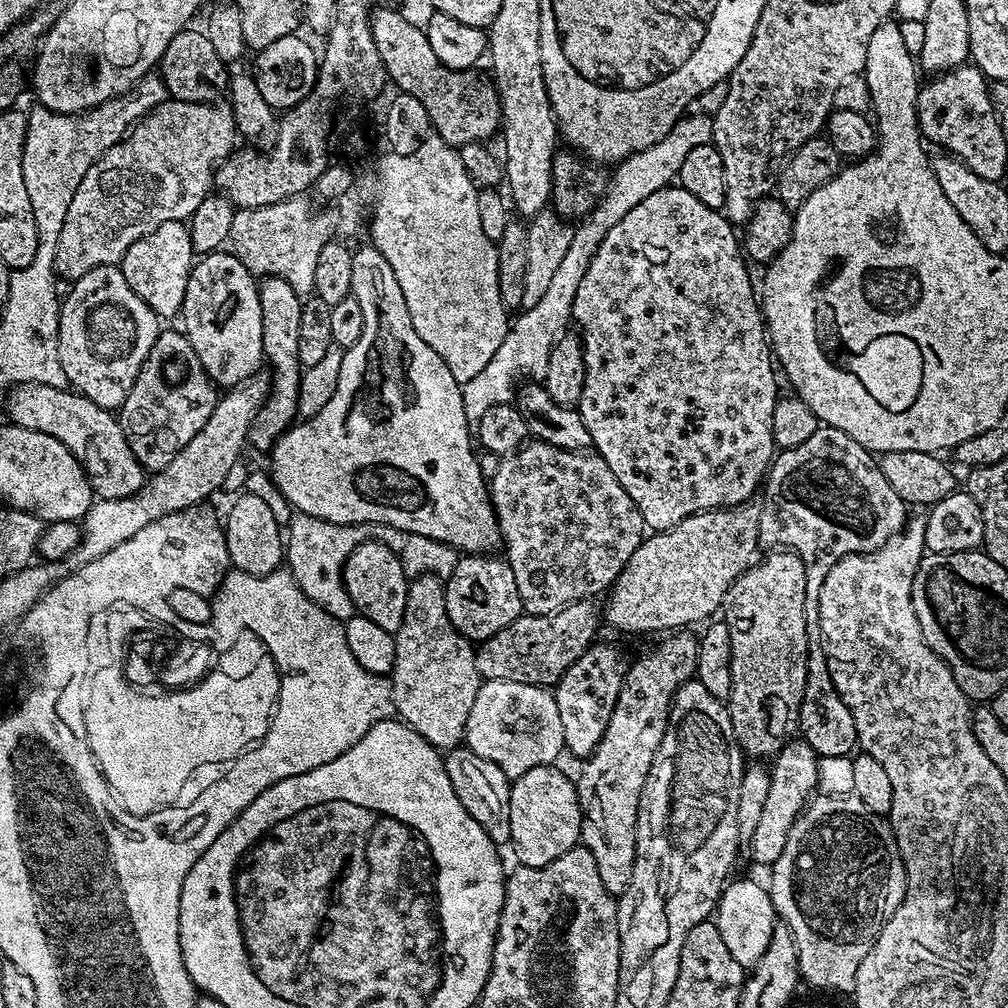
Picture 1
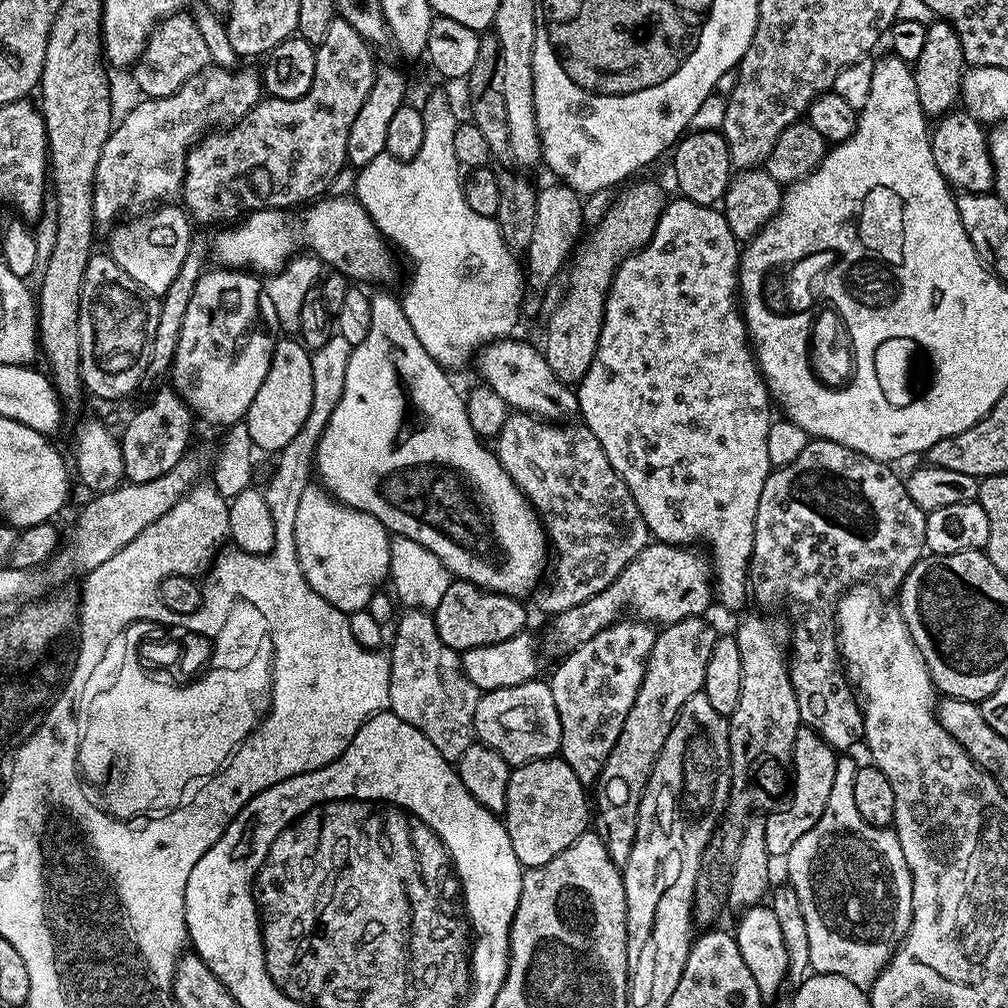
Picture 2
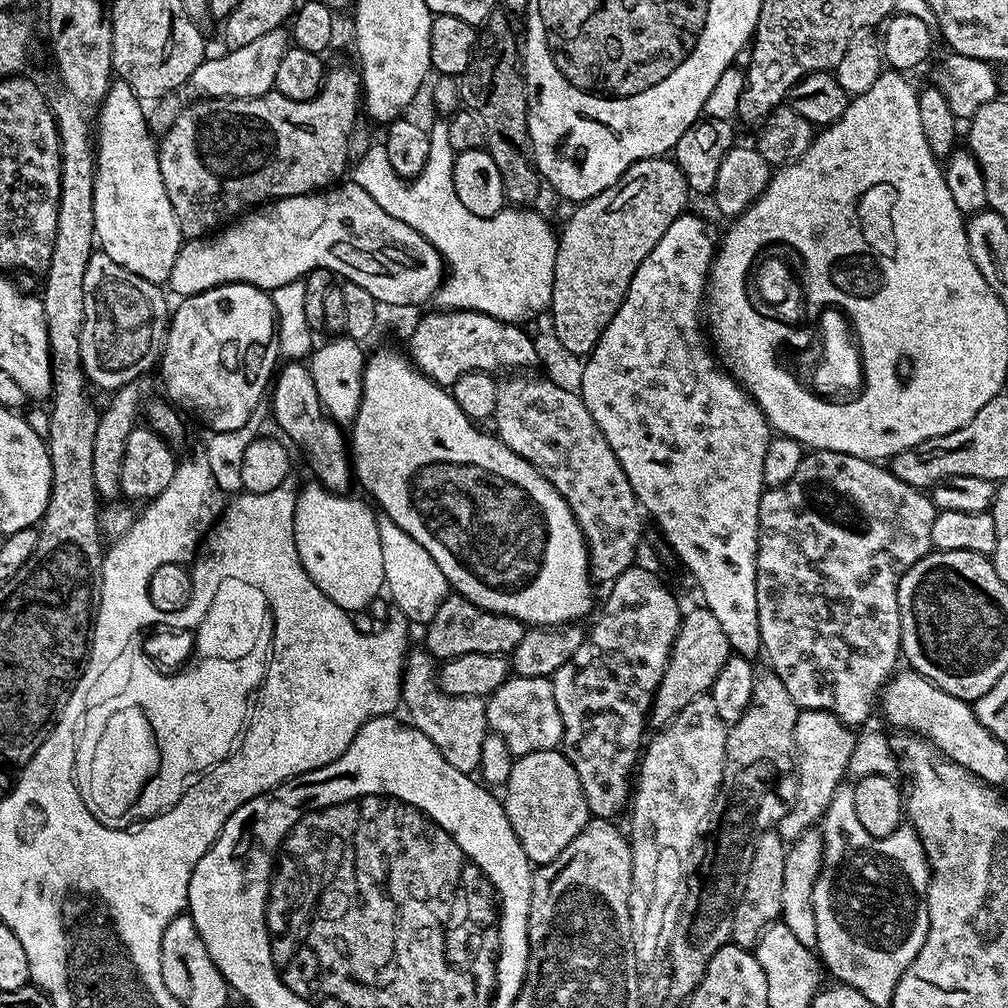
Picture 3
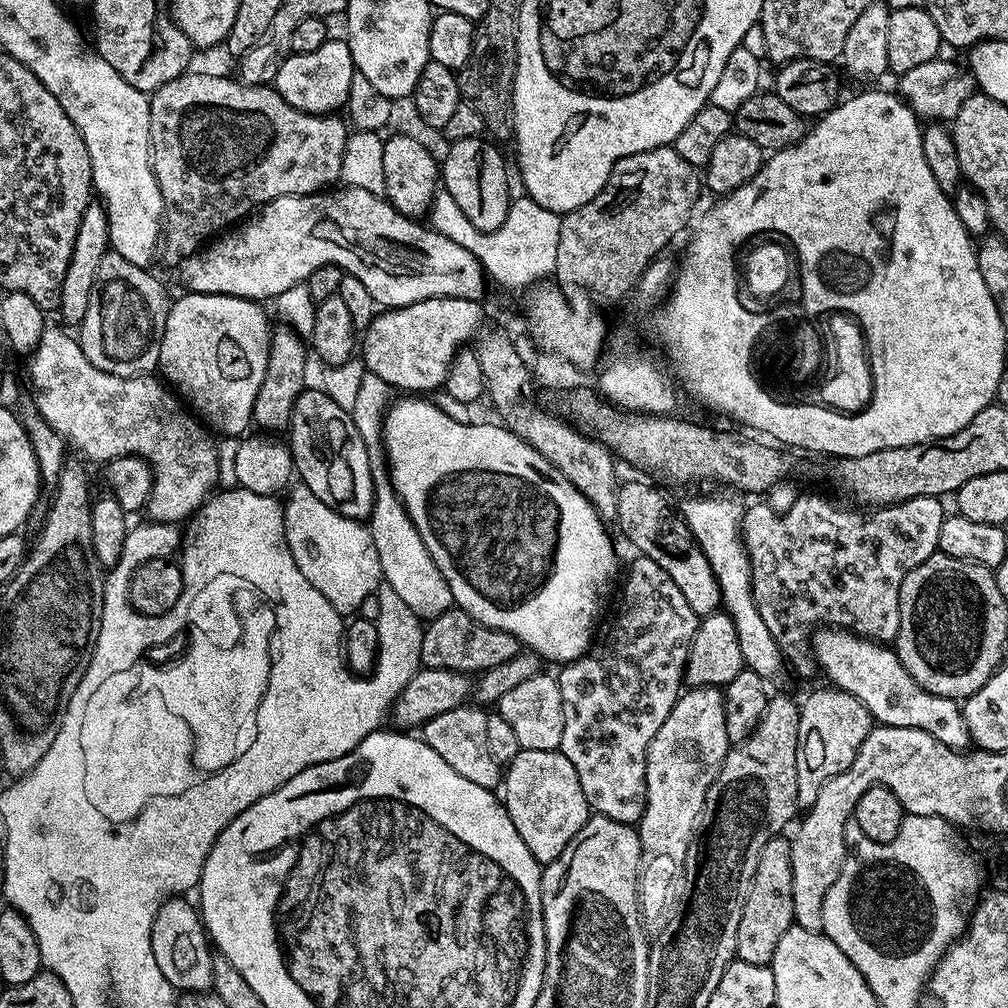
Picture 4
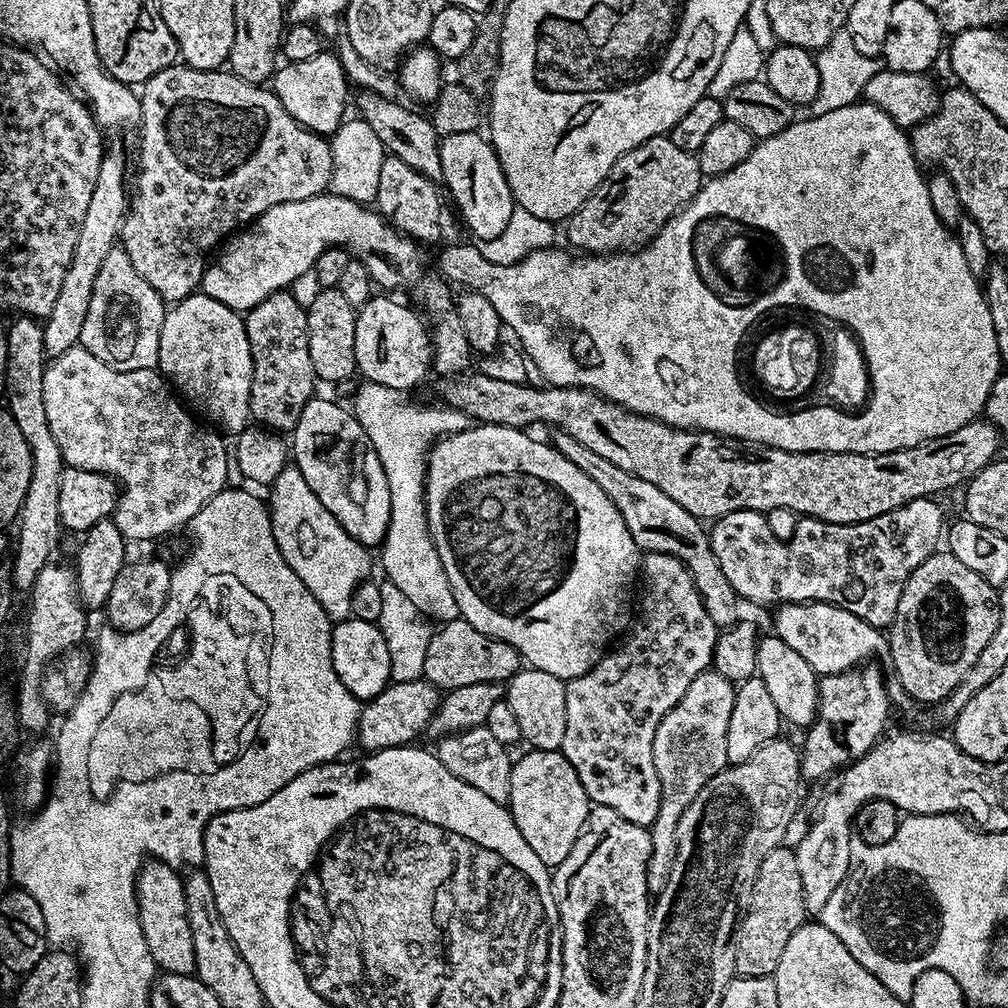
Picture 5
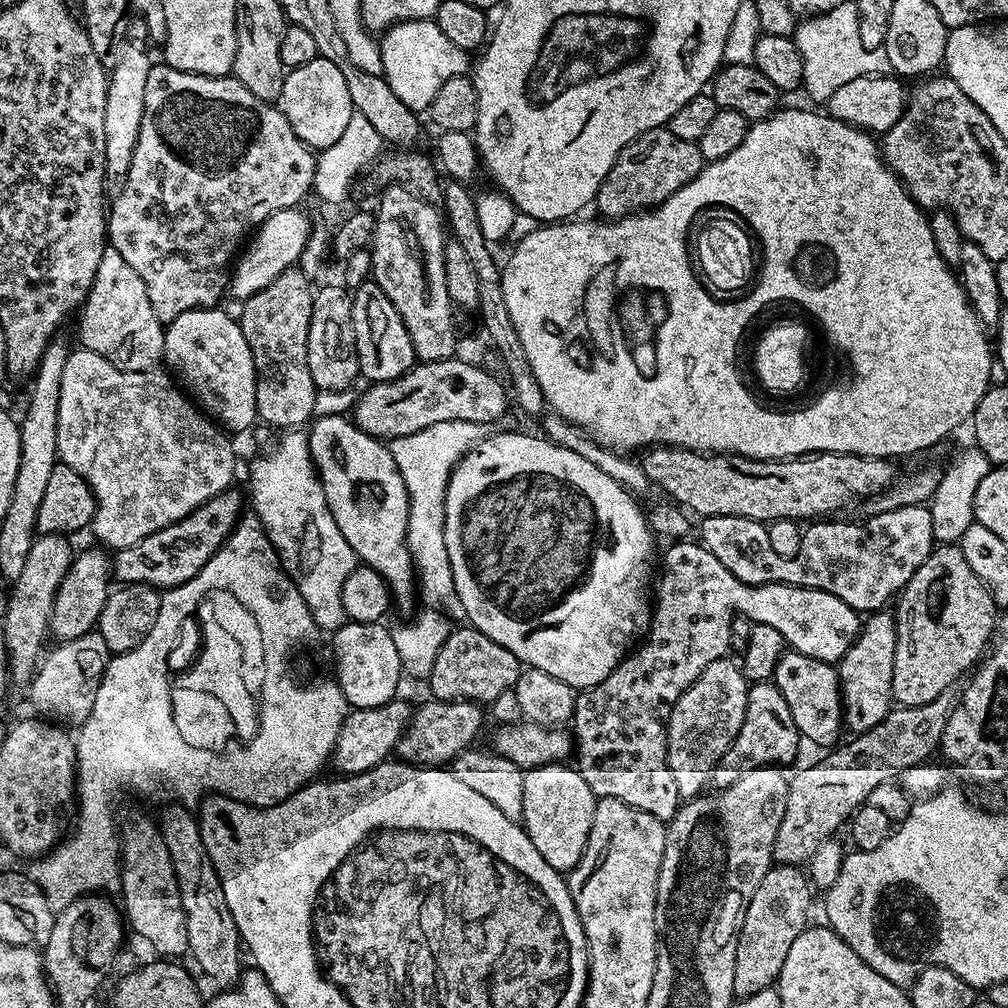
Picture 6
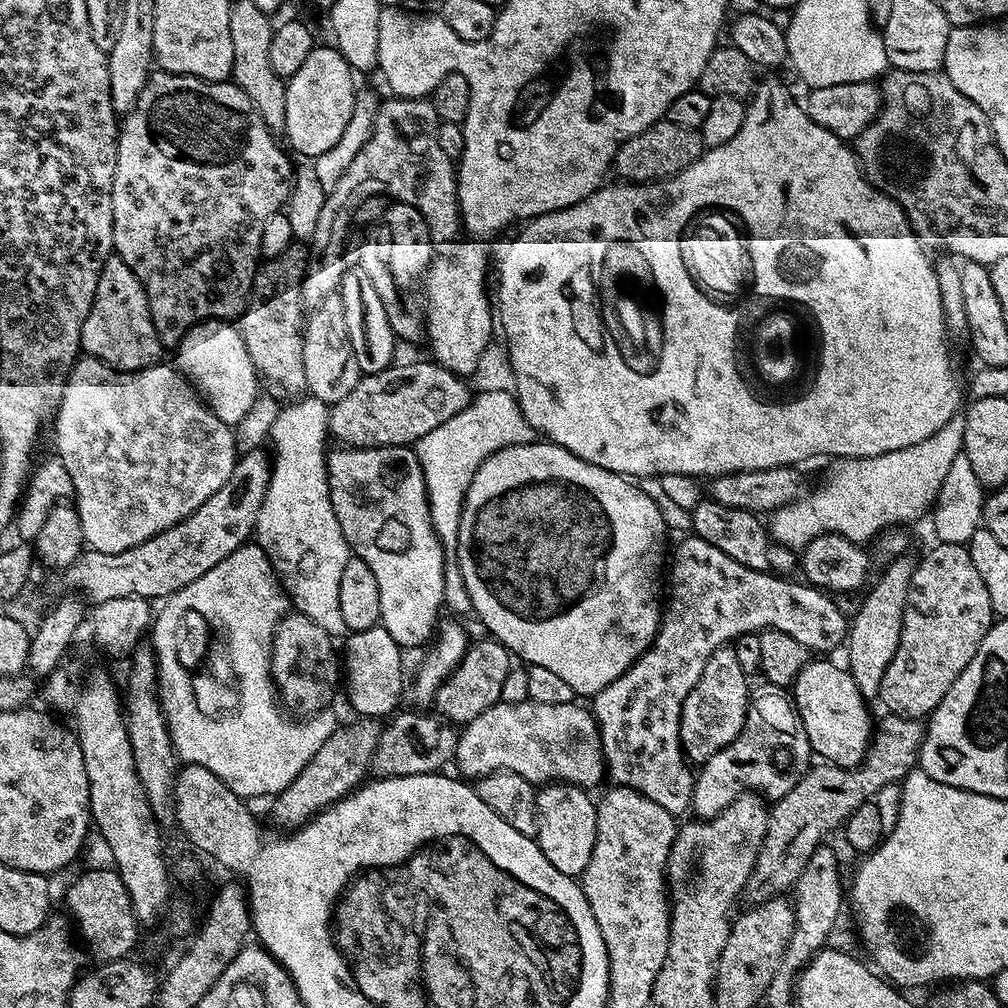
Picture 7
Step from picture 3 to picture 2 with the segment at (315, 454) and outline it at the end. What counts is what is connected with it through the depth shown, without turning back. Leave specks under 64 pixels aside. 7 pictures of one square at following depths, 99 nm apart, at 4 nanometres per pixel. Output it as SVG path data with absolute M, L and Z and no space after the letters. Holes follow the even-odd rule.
M296 338L277 339L272 345L270 370L266 370L266 378L262 378L262 386L258 386L258 394L254 394L254 402L250 402L246 423L250 438L257 449L264 448L268 440L276 440L282 436L285 441L294 438L294 434L306 422L306 414L310 414L310 402L314 398L314 370L312 369L312 352L305 348Z

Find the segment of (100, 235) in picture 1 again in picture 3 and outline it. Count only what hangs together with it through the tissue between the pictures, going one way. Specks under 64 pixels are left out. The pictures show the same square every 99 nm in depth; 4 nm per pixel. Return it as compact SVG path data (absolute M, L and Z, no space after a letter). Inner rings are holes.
M281 27L270 30L270 34L262 34L262 38L246 46L225 51L225 56L209 55L200 63L198 70L194 70L190 88L196 91L197 97L213 100L241 100L266 94L275 89L278 62L282 62L289 47L289 33Z

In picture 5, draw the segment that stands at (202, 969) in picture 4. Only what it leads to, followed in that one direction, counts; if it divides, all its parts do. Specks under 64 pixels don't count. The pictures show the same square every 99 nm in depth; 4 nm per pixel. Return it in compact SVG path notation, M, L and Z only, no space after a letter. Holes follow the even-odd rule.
M145 859L136 875L136 901L142 934L146 934L146 946L150 946L150 958L154 958L157 969L161 973L193 975L196 970L194 938L190 934L190 918L186 914L186 894L181 873L158 859Z

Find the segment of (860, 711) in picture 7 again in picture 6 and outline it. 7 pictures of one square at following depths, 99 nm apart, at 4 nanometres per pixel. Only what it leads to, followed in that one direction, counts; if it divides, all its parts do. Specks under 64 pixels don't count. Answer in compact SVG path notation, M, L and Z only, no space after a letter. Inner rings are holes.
M795 650L781 654L774 683L786 698L787 715L805 741L832 746L841 739L842 705L840 702L840 673L825 660L810 658Z

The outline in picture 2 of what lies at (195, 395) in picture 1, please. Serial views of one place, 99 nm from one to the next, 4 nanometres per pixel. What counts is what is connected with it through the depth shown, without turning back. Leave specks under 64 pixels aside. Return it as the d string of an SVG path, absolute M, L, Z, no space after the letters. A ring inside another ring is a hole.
M168 386L158 389L149 398L148 405L138 409L129 418L128 425L124 428L124 436L119 437L127 483L151 482L154 478L162 478L162 474L166 474L166 470L174 470L174 466L178 466L178 462L189 451L188 439L192 436L192 420L194 421L192 409L185 404L184 399L175 390Z

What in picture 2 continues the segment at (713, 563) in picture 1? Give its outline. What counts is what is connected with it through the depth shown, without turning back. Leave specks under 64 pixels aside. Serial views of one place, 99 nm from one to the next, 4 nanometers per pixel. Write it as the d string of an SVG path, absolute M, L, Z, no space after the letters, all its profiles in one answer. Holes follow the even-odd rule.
M649 542L606 590L549 619L552 621L544 628L544 640L542 636L543 651L555 658L566 657L578 650L578 646L590 642L594 634L615 624L625 613L653 626L673 624L687 616L704 616L707 608L714 604L712 569L709 561L696 550L692 546Z

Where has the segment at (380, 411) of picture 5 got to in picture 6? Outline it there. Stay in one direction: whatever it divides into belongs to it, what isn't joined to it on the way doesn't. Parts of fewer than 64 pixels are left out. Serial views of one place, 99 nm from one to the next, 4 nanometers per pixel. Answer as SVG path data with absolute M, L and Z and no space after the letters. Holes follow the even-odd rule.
M455 419L428 426L418 434L403 435L402 438L396 438L388 444L391 456L407 488L406 542L413 558L413 565L417 570L419 599L422 598L422 604L425 607L442 613L454 622L463 621L466 614L465 606L458 598L457 587L454 586L449 554L446 552L445 491L457 462L465 456L469 449L476 447L485 434L485 425Z

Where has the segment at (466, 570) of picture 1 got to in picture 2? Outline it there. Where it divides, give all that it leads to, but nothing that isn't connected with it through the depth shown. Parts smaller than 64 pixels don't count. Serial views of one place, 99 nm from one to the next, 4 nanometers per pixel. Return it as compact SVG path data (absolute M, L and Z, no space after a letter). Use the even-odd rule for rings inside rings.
M453 579L434 611L438 638L446 642L456 652L465 652L474 646L490 646L494 642L506 642L514 634L525 631L528 625L528 612L515 596L501 592L487 592L468 580Z

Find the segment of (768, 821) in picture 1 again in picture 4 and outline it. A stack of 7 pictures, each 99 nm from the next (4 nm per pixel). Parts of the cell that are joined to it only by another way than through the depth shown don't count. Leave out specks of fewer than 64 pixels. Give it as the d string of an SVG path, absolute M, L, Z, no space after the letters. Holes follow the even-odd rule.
M835 686L820 688L809 694L800 704L800 724L798 725L798 750L796 751L796 769L798 770L797 805L807 810L812 807L818 790L834 774L842 774L854 762L862 742L872 733L874 721L872 716L848 692L841 692Z

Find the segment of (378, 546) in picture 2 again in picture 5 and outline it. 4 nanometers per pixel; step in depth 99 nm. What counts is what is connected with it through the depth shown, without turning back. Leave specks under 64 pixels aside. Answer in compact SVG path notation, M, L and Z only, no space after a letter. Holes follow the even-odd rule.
M295 466L284 468L271 483L270 491L273 534L278 550L294 574L306 582L306 590L314 594L318 606L326 610L333 622L349 619L352 616L351 599L356 588L373 575L369 549L346 534L338 518L334 518L334 514L318 502L318 494L306 486L306 478L302 478Z

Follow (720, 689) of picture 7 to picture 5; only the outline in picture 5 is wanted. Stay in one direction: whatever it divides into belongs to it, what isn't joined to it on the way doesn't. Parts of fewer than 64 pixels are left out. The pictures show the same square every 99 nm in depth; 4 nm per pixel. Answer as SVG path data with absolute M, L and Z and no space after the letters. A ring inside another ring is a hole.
M714 670L700 672L698 678L694 678L694 682L690 682L690 687L687 688L686 694L682 694L682 698L676 703L674 710L670 710L670 714L666 714L666 718L662 718L662 722L658 722L658 730L654 734L654 766L658 769L658 780L662 782L662 806L658 810L658 818L654 818L650 829L652 857L648 863L649 893L659 894L666 886L670 866L674 862L676 853L678 822L682 818L686 806L690 806L690 802L694 802L694 798L698 798L698 790L702 790L702 786L706 786L710 782L710 778L717 776L722 769L729 765L726 758L726 734L730 727L730 713L734 710L735 693L736 684L722 674L718 674Z

